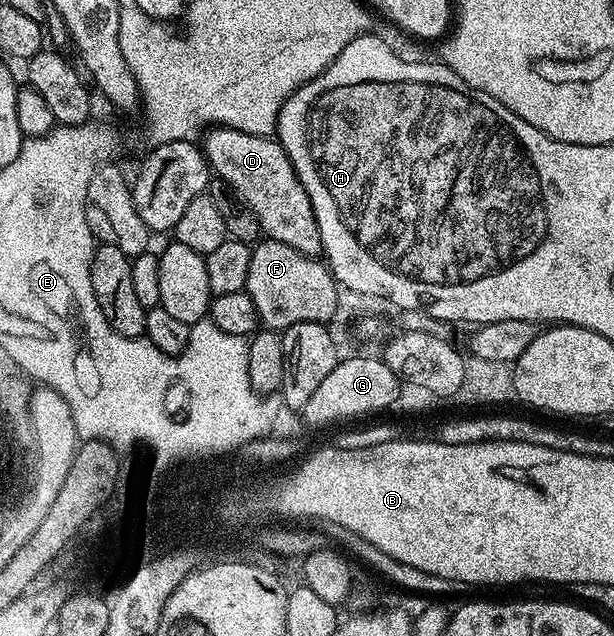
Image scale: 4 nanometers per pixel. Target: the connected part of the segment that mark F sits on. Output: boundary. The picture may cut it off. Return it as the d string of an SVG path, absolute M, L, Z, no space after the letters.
M261 239L252 248L247 289L265 329L283 330L298 322L327 325L335 316L339 287L323 259L307 256L286 242Z

